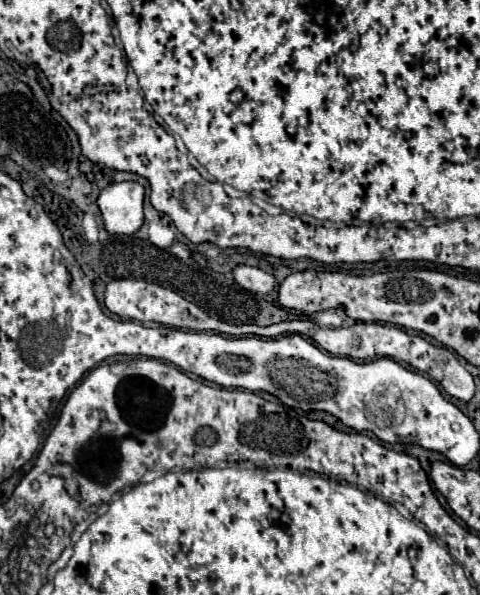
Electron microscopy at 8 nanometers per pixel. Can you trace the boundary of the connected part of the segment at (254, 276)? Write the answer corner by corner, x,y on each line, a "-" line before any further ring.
237,265
233,269
233,279
235,283
251,293
271,293
275,289
275,279
273,275
257,269
257,267
247,267
247,265

